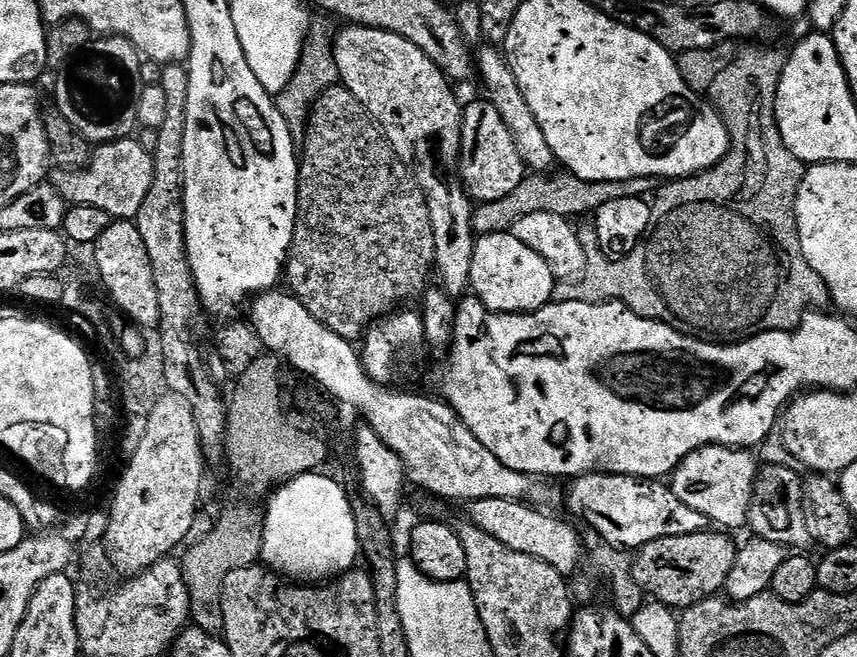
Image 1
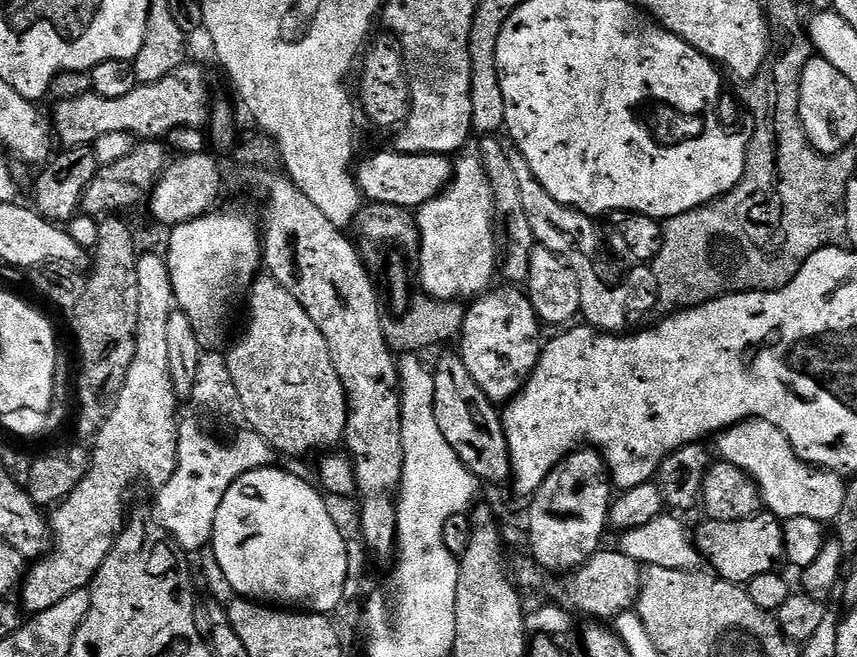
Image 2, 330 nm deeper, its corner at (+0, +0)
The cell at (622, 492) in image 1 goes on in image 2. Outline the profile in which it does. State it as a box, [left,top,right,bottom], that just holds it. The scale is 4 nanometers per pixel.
[695,510,785,586]

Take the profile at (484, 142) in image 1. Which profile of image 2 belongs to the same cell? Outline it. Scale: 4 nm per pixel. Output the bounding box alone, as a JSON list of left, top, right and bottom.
[354,152,453,210]

